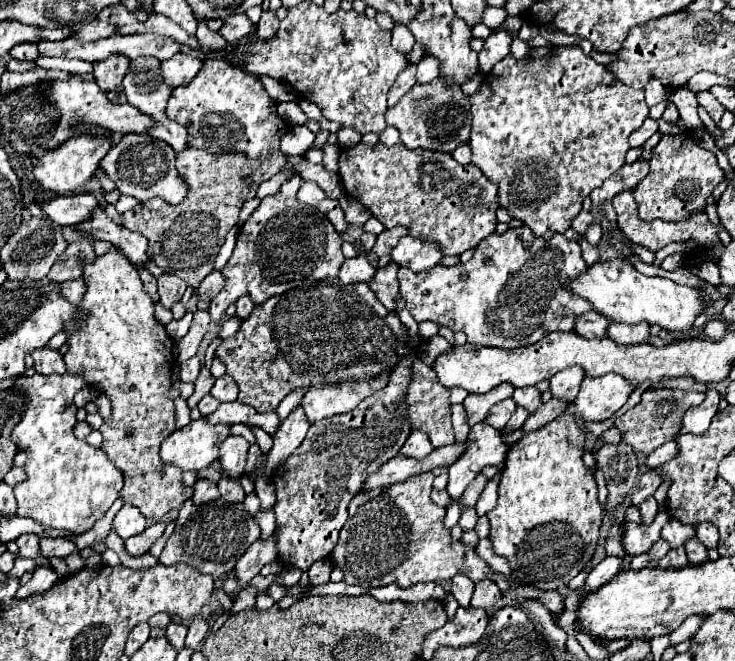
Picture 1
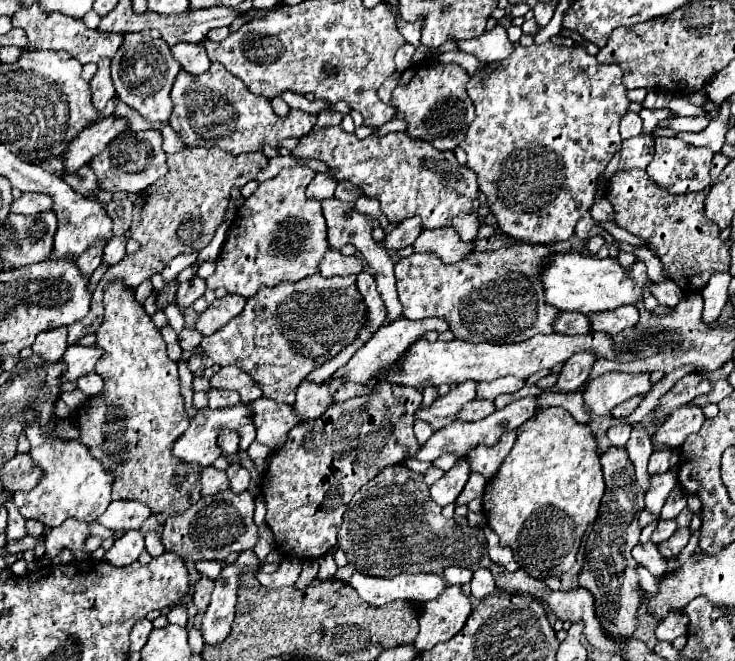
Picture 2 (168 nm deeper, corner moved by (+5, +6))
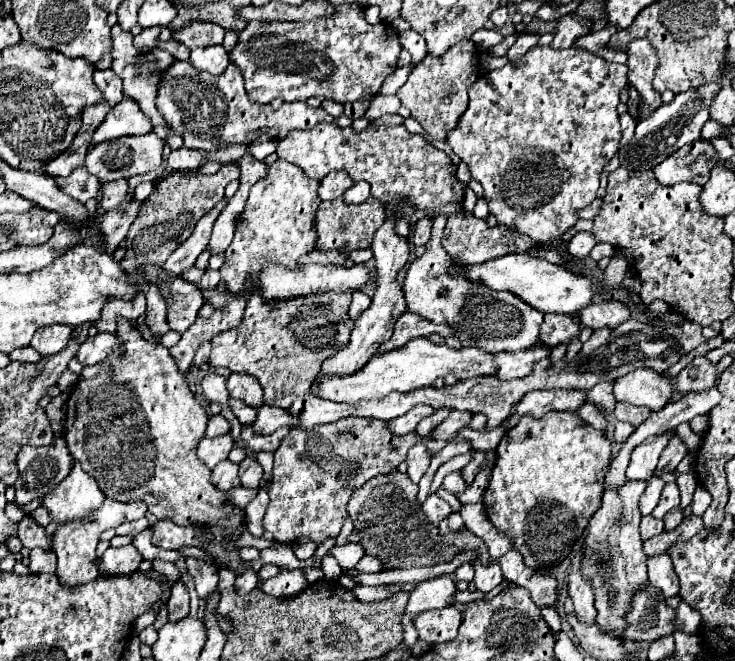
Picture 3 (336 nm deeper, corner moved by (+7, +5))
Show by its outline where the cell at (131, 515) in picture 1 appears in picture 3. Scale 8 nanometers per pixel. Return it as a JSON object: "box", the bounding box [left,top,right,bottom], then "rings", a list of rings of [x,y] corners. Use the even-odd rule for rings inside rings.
{"box":[56,498,146,588],"rings":[[[106,498],[100,508],[96,508],[94,512],[90,512],[88,518],[84,520],[76,520],[60,526],[56,530],[56,556],[58,556],[58,570],[56,576],[60,580],[60,584],[64,584],[66,588],[76,588],[80,584],[86,584],[90,580],[98,578],[98,558],[96,558],[96,544],[100,540],[100,534],[108,528],[116,528],[122,522],[130,522],[130,520],[138,520],[146,514],[146,504],[144,502],[118,502],[112,498]]]}

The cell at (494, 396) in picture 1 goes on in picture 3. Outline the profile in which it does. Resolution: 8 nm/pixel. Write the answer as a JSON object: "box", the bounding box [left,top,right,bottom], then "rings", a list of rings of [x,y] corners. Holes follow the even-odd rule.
{"box":[388,404,432,436],"rings":[[[418,404],[416,408],[408,410],[406,414],[394,418],[394,420],[388,420],[388,430],[396,436],[404,436],[408,432],[414,432],[416,430],[416,424],[424,418],[424,416],[430,416],[432,414],[432,408],[424,406],[424,404]]]}

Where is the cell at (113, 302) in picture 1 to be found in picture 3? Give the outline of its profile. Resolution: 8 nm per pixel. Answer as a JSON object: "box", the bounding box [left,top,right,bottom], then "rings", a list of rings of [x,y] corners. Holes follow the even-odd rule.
{"box":[64,320,248,576],"rings":[[[118,320],[116,336],[122,340],[122,348],[102,362],[84,366],[74,390],[70,392],[68,418],[64,428],[68,450],[72,452],[74,460],[78,460],[82,468],[98,482],[100,490],[108,498],[120,502],[142,500],[158,520],[172,520],[178,526],[208,528],[214,536],[214,546],[204,548],[204,552],[208,552],[216,564],[234,570],[236,576],[242,576],[246,568],[238,556],[238,548],[226,546],[244,532],[244,526],[248,524],[246,512],[242,508],[236,508],[228,500],[228,494],[218,490],[210,482],[212,470],[204,468],[204,462],[196,456],[196,448],[208,424],[206,408],[196,402],[186,378],[180,376],[180,370],[176,368],[176,362],[172,360],[168,348],[144,340],[142,334],[126,320]]]}

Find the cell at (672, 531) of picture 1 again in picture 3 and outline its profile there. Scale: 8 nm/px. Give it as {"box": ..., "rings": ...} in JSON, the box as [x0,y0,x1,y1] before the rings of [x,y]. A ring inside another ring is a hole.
{"box":[652,482,680,518],"rings":[[[672,482],[672,484],[666,484],[664,490],[662,490],[662,496],[660,496],[660,502],[658,506],[654,508],[652,516],[654,518],[662,518],[668,510],[680,506],[680,492],[678,492],[678,486]]]}

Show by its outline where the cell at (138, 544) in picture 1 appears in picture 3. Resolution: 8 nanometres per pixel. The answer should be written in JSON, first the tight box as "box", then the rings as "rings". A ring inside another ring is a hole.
{"box":[98,544,142,576],"rings":[[[130,544],[122,548],[108,548],[98,560],[98,570],[102,576],[122,576],[138,570],[142,554]]]}

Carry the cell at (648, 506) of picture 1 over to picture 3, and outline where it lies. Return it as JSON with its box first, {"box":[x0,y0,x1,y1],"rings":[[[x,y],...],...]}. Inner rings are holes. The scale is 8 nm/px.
{"box":[614,402,650,426],"rings":[[[618,402],[616,408],[614,408],[614,416],[616,416],[618,420],[626,420],[626,422],[630,422],[630,424],[634,424],[634,426],[640,426],[640,424],[650,416],[650,414],[644,412],[642,408],[632,406],[632,404]]]}

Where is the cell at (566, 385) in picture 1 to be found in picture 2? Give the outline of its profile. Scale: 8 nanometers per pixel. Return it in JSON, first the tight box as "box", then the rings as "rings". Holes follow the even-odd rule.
{"box":[556,353,596,391],"rings":[[[578,353],[578,355],[574,355],[574,359],[568,359],[558,373],[556,389],[576,391],[580,385],[586,383],[594,361],[596,361],[594,355],[586,355],[586,353]]]}

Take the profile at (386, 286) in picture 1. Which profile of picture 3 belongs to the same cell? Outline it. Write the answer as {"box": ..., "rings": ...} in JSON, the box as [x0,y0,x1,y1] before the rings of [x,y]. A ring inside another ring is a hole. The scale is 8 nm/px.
{"box":[350,292,370,320],"rings":[[[354,292],[352,294],[352,304],[350,304],[350,318],[358,320],[360,314],[370,306],[370,296],[366,292]]]}

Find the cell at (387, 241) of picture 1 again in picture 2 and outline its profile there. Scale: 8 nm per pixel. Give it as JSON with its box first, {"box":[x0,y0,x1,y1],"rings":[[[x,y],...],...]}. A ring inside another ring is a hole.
{"box":[382,217,422,249],"rings":[[[410,217],[410,219],[404,219],[402,223],[396,225],[396,229],[392,229],[382,245],[384,249],[400,249],[400,247],[408,247],[414,243],[414,239],[420,235],[422,231],[422,223],[418,217]]]}

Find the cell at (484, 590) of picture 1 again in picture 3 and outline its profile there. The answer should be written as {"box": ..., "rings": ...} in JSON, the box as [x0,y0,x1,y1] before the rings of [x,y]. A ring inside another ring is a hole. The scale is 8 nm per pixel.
{"box":[474,562,504,594],"rings":[[[474,562],[474,570],[476,570],[476,576],[474,576],[474,584],[480,592],[488,594],[492,588],[496,588],[498,584],[504,582],[504,576],[502,576],[502,568],[498,562],[490,562],[490,564],[480,564],[480,562]]]}

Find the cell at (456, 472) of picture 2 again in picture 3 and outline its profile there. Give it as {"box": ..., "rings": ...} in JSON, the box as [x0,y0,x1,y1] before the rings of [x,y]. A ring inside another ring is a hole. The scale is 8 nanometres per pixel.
{"box":[422,494,452,526],"rings":[[[436,494],[428,496],[428,500],[422,504],[422,510],[424,510],[428,522],[432,522],[434,526],[438,526],[444,518],[448,518],[452,514],[452,508],[442,498],[438,498]]]}

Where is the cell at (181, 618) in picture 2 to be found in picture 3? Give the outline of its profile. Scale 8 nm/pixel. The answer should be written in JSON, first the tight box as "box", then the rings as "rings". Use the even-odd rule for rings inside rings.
{"box":[168,580,190,622],"rings":[[[178,580],[168,598],[168,620],[178,622],[188,616],[188,610],[190,610],[190,596],[188,596],[188,590],[184,588],[184,584]]]}

